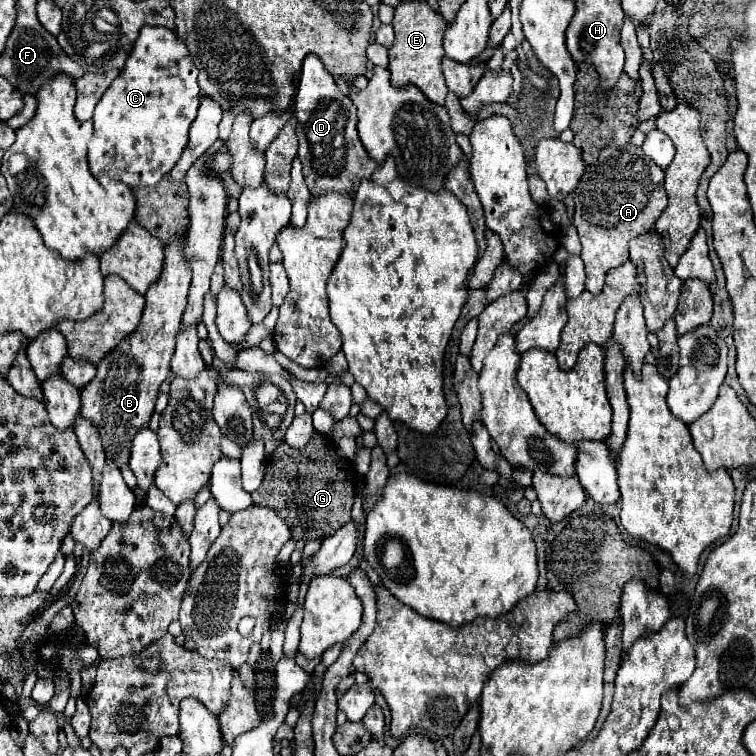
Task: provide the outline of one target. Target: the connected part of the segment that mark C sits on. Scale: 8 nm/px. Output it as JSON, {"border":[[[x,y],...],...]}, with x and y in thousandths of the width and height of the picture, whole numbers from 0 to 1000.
{"border":[[[188,36],[167,89],[127,139],[124,184],[116,192],[119,229],[132,245],[146,239],[161,239],[175,250],[206,245],[235,216],[262,139],[262,91],[246,60],[225,38]]]}

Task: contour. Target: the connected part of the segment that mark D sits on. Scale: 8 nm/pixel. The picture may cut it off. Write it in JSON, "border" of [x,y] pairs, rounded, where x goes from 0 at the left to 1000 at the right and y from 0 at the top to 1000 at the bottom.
{"border":[[[405,73],[397,91],[394,123],[389,128],[389,149],[394,155],[394,210],[402,221],[402,237],[413,261],[426,255],[471,255],[479,237],[492,234],[500,216],[492,213],[476,189],[471,173],[471,142],[450,123],[442,102],[431,97],[418,73]]]}

